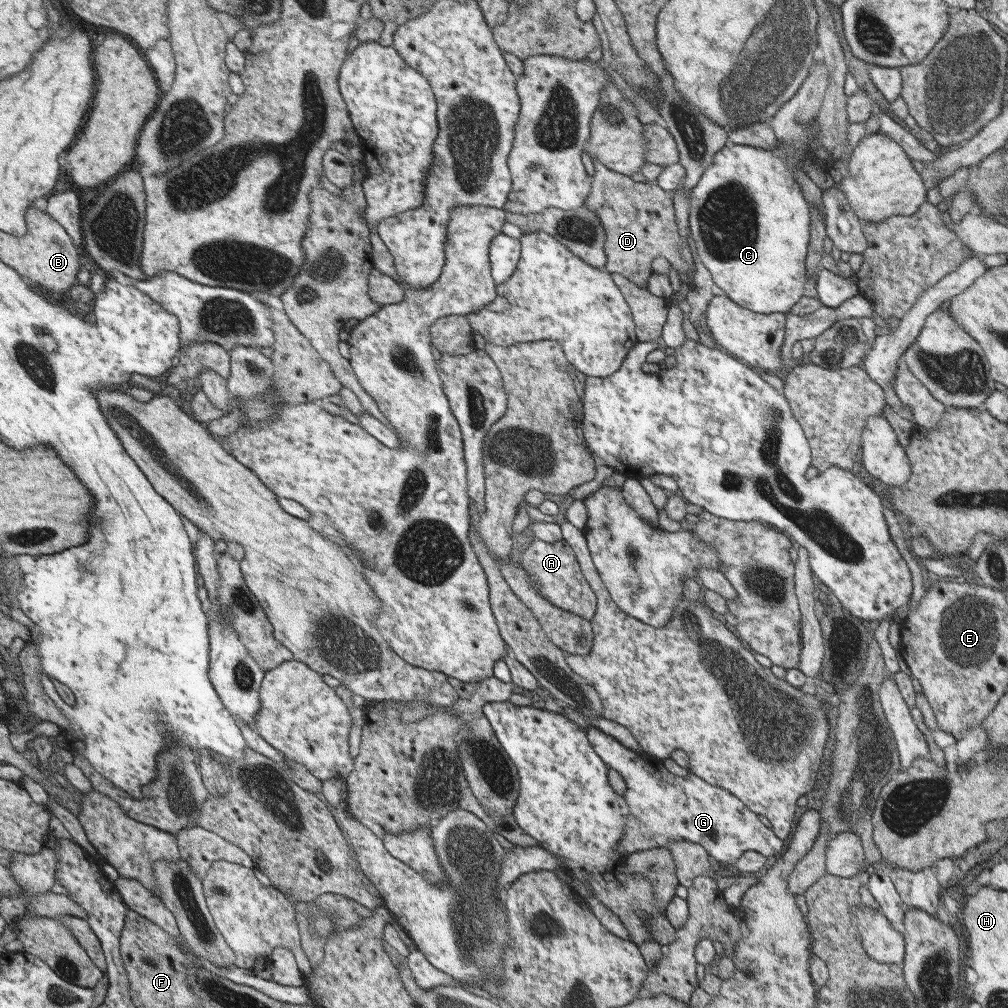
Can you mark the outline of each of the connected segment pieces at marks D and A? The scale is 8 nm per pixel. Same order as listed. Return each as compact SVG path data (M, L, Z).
M598 158L592 160L595 173L591 190L583 206L593 212L604 230L604 270L617 273L638 287L646 288L647 278L653 272L650 264L655 258L664 258L680 277L690 265L681 260L681 238L677 234L671 200L655 183L634 182L625 175L608 169Z
M533 539L523 550L519 557L519 566L533 582L533 588L549 602L565 609L567 612L575 613L583 620L590 621L597 610L597 597L587 584L579 568L578 560L575 560L573 549L563 540L547 542Z

